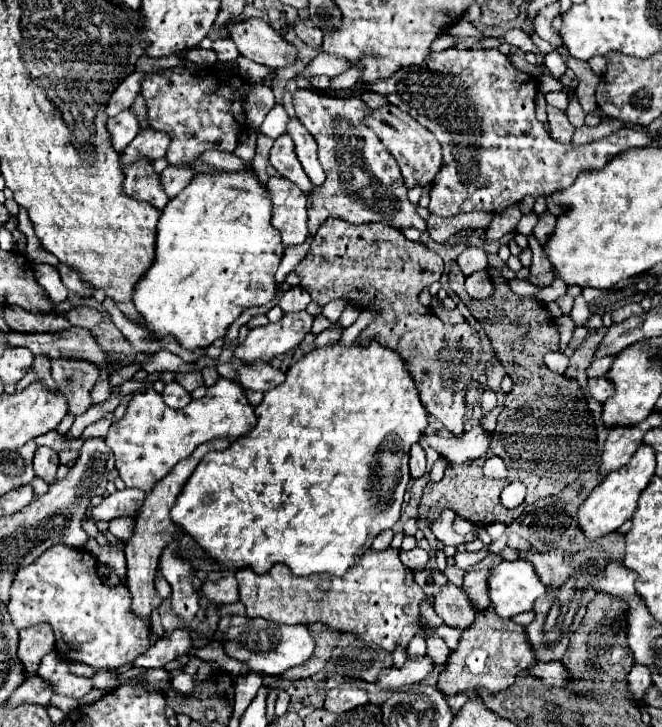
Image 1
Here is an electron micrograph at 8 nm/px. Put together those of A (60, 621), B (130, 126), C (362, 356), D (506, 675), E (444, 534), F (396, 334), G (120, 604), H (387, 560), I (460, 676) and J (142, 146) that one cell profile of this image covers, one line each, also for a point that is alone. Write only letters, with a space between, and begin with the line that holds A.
A G
B
C
D I
E
F
H
J

